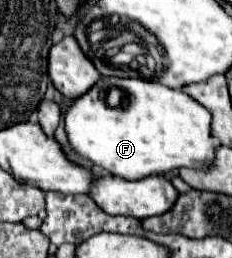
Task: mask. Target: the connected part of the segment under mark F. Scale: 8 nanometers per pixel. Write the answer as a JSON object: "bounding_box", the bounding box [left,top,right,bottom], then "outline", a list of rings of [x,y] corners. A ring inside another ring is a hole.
{"bounding_box":[63,78,215,180],"outline":[[[101,78],[83,96],[67,104],[63,118],[73,152],[125,180],[167,174],[183,166],[207,168],[213,160],[215,140],[211,140],[211,114],[207,108],[185,92],[171,90],[153,80]],[[115,88],[123,92],[119,106],[109,104],[109,94]]]}

